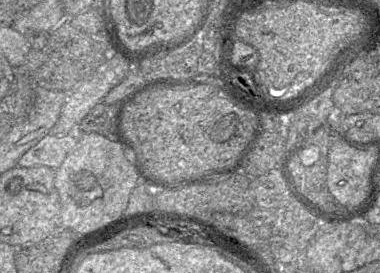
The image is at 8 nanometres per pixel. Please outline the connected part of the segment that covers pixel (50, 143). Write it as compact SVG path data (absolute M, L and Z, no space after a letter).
M78 132L68 135L46 135L22 155L18 166L48 166L58 169L77 142Z

